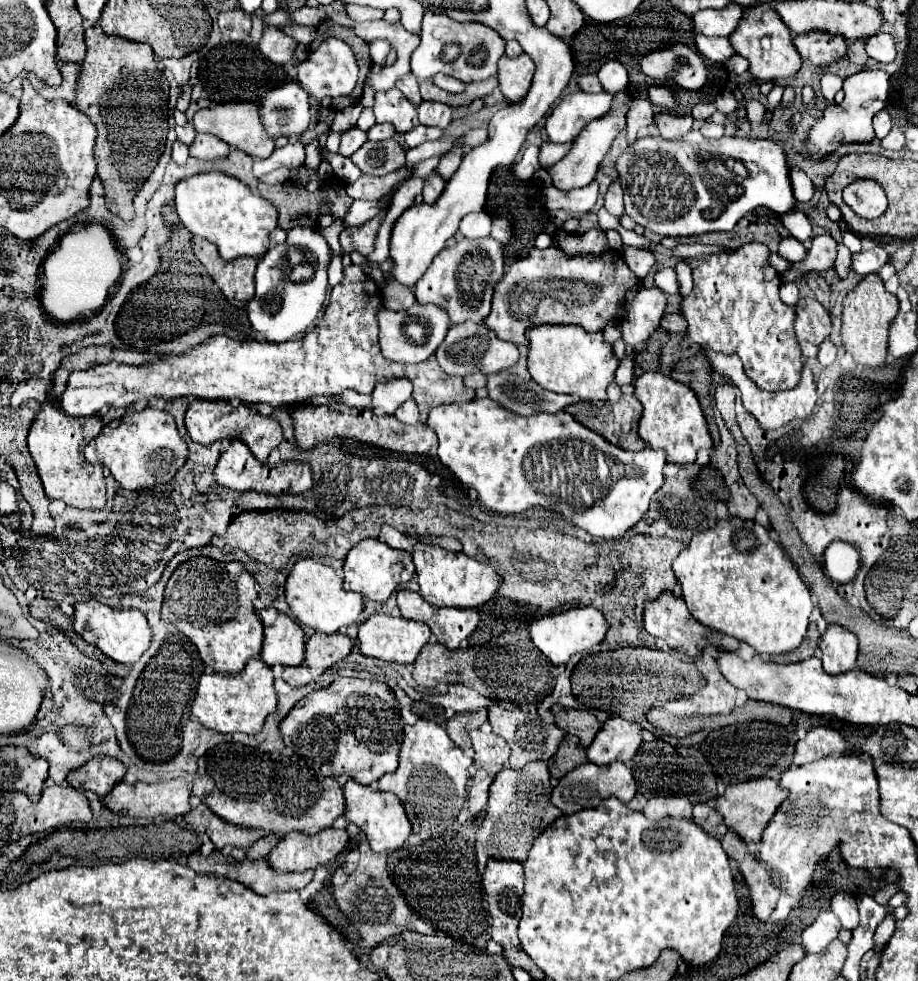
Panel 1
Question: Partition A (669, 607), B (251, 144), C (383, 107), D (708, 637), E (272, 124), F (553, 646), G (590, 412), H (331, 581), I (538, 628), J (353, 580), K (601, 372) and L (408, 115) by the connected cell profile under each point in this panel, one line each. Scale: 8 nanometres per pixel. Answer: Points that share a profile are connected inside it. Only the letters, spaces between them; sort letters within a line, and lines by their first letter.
A D
B
C L
E
F I
G
H
J
K

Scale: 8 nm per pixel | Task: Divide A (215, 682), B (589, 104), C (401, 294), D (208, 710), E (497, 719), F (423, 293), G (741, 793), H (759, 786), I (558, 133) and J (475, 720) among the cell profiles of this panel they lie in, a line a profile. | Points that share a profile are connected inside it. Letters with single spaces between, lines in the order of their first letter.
A D
B I
C
E
F
G H
J

